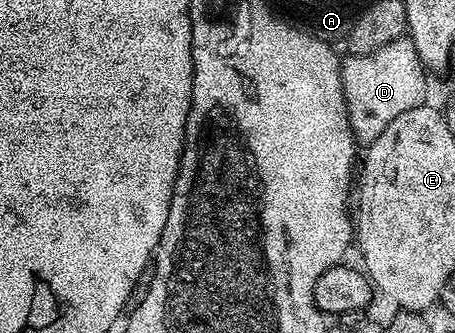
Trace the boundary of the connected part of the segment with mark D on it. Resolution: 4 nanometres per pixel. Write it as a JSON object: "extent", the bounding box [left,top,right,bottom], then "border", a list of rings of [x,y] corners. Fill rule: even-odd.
{"extent":[340,38,428,143],"border":[[[409,38],[389,42],[369,55],[346,56],[340,66],[349,121],[360,143],[373,143],[399,114],[419,107],[428,99],[427,74]]]}

